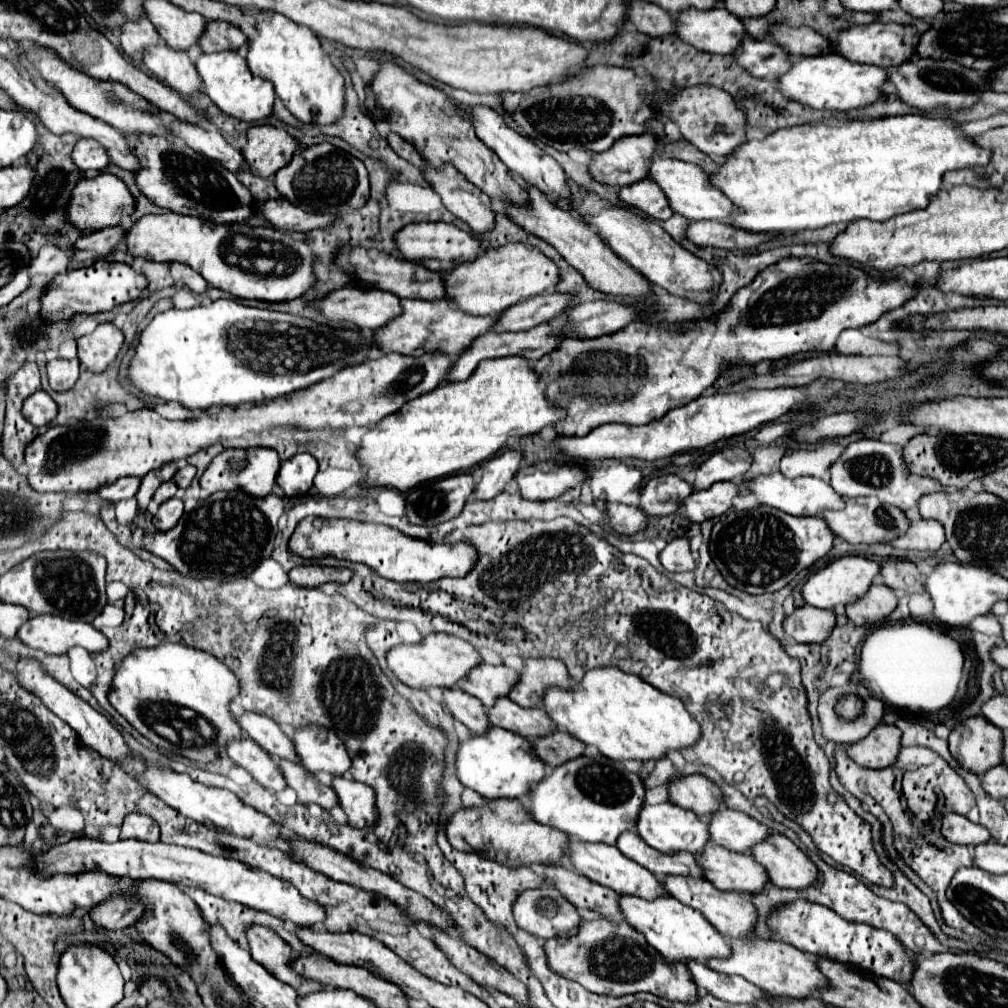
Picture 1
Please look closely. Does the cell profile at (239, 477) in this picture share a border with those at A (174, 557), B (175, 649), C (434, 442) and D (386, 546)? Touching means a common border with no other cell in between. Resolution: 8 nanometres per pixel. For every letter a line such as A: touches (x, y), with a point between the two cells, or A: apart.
A: touches (243, 491)
B: apart
C: apart
D: apart

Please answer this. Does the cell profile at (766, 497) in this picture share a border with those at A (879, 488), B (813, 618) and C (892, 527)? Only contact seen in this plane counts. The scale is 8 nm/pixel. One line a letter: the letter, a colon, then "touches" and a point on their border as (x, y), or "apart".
A: touches (834, 490)
B: apart
C: touches (834, 509)

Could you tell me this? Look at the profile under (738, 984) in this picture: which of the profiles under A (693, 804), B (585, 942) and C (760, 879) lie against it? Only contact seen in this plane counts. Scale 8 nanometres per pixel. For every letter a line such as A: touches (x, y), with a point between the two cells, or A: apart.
A: apart
B: touches (691, 977)
C: apart

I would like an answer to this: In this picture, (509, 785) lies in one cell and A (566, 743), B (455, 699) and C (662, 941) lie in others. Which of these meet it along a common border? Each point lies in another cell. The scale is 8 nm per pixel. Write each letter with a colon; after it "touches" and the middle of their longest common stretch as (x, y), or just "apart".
A: touches (538, 755)
B: touches (481, 733)
C: apart

